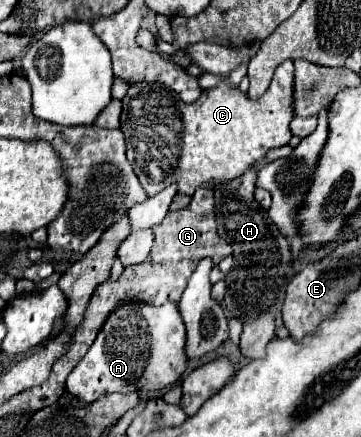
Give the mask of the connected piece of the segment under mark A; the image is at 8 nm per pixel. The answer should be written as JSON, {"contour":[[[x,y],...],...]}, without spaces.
{"contour":[[[127,304],[119,306],[109,320],[103,324],[97,340],[93,342],[93,348],[87,352],[87,356],[79,362],[79,366],[69,374],[67,378],[67,392],[83,402],[95,402],[105,394],[121,392],[129,394],[135,390],[163,390],[171,384],[175,384],[187,368],[187,356],[185,356],[185,326],[179,314],[177,304],[163,304],[163,306],[151,306],[151,304]]]}

